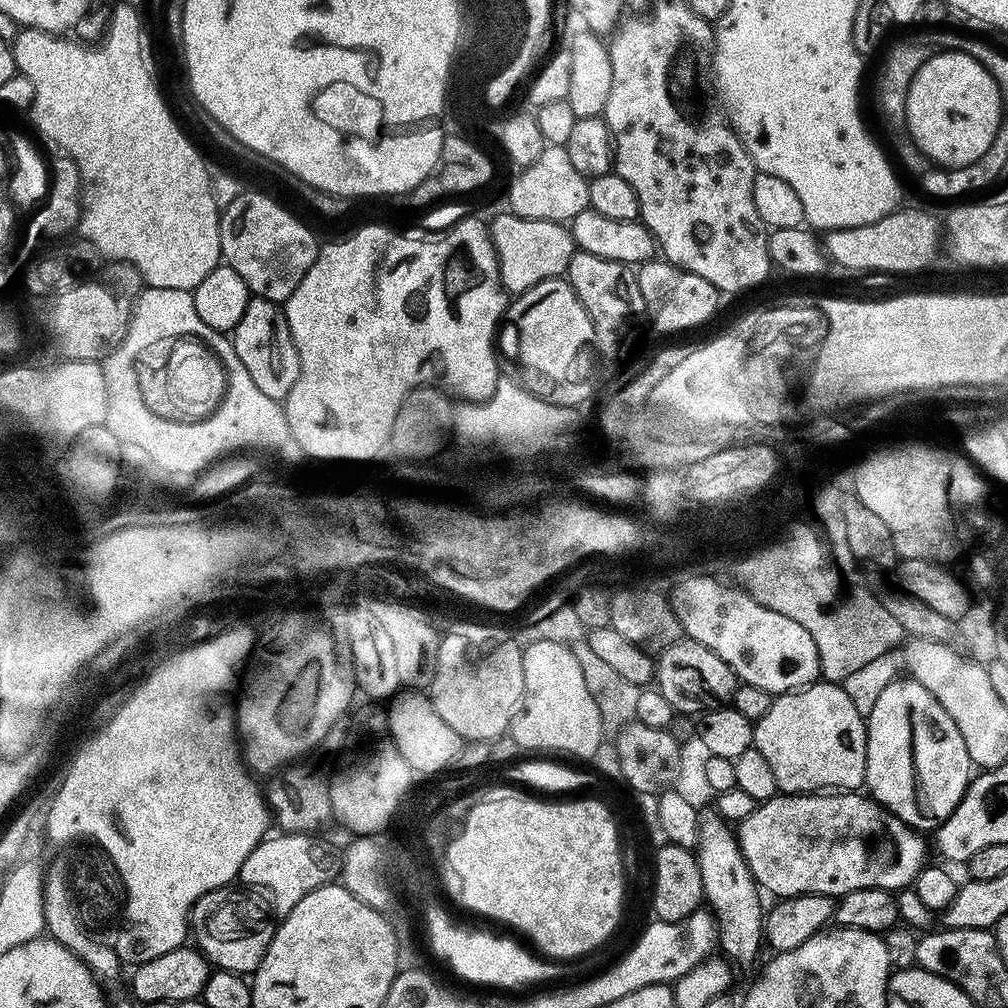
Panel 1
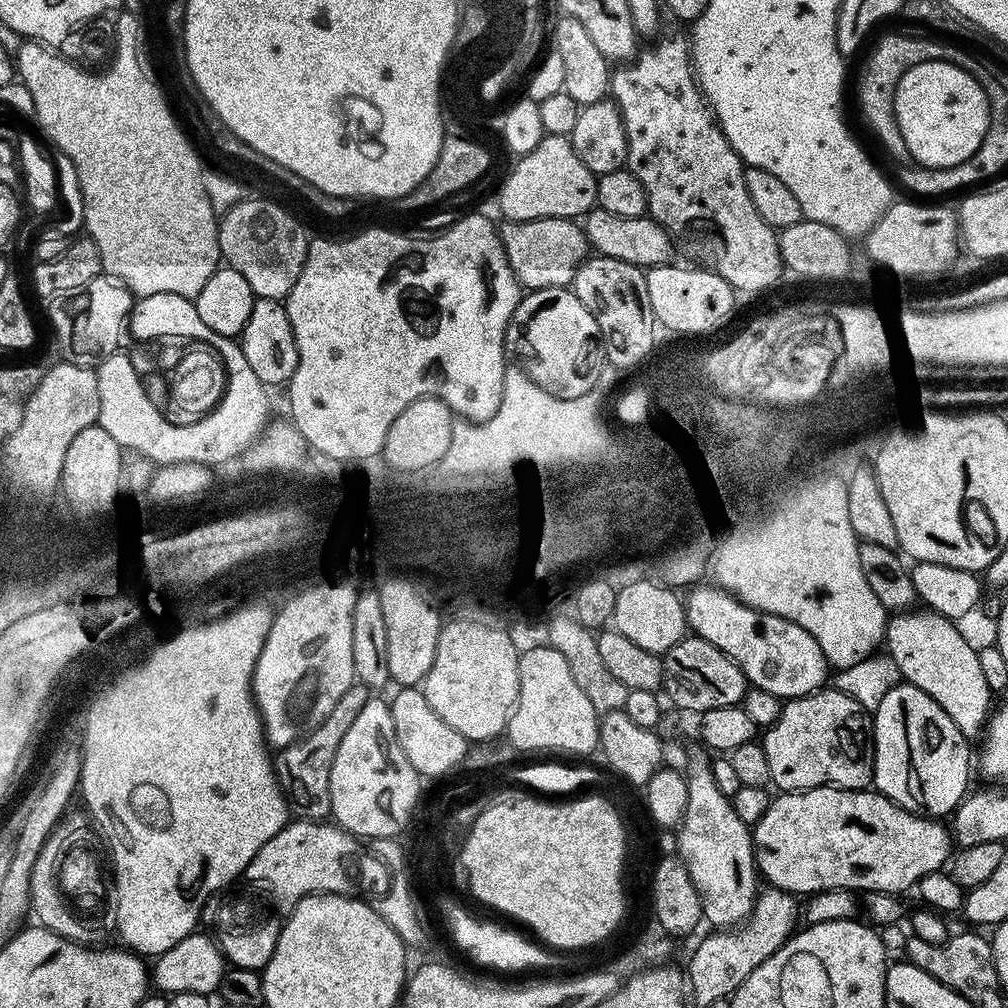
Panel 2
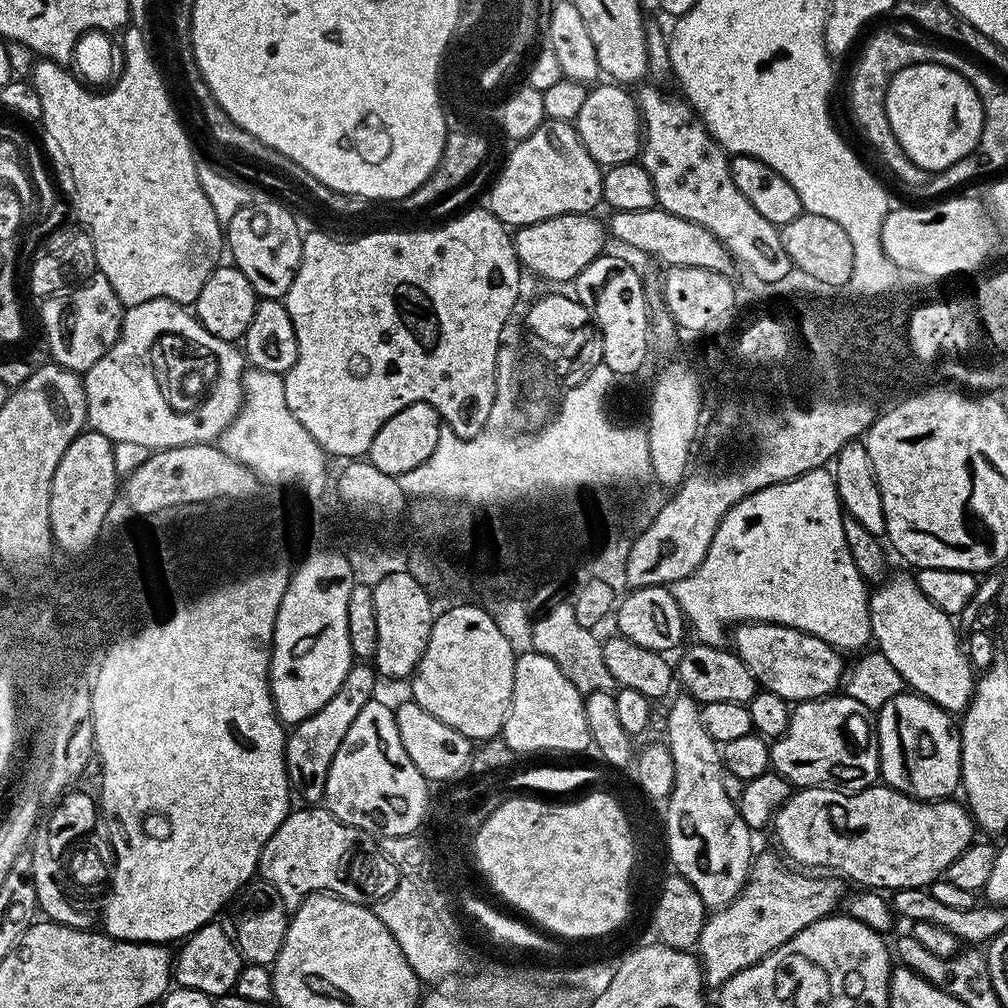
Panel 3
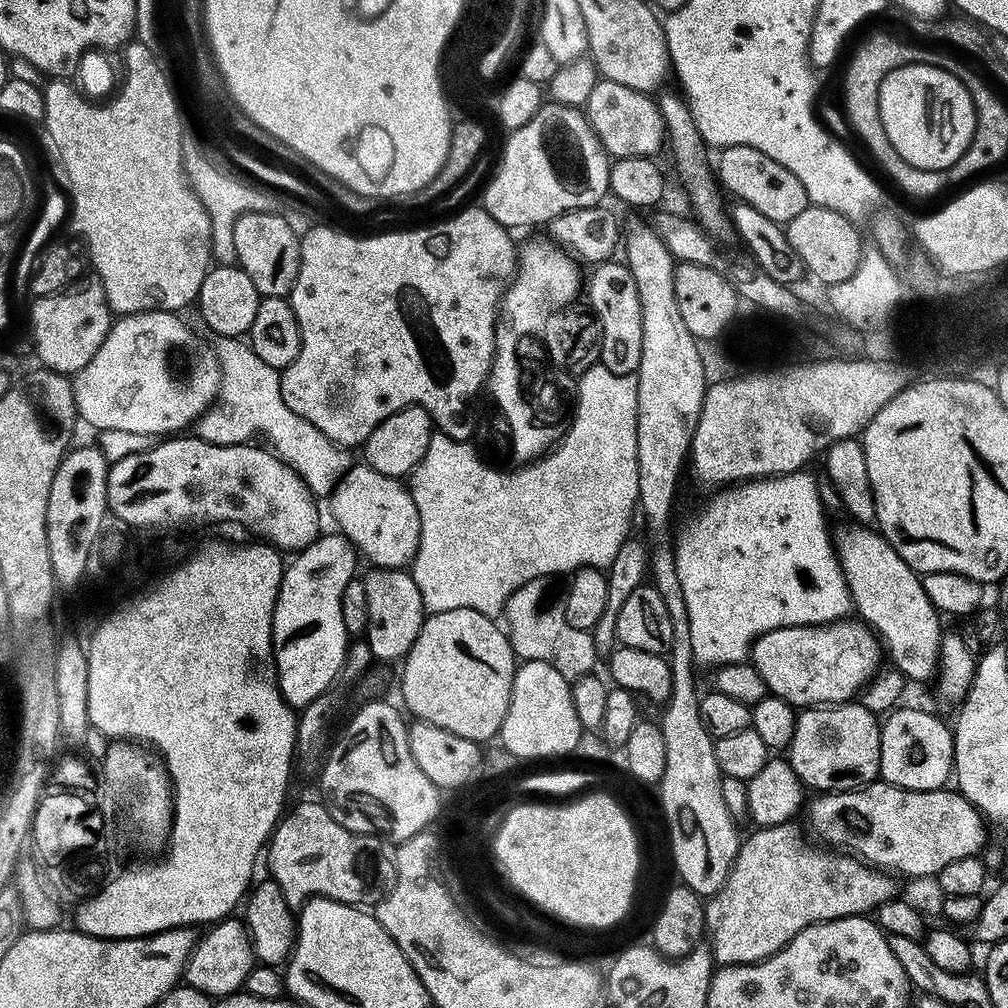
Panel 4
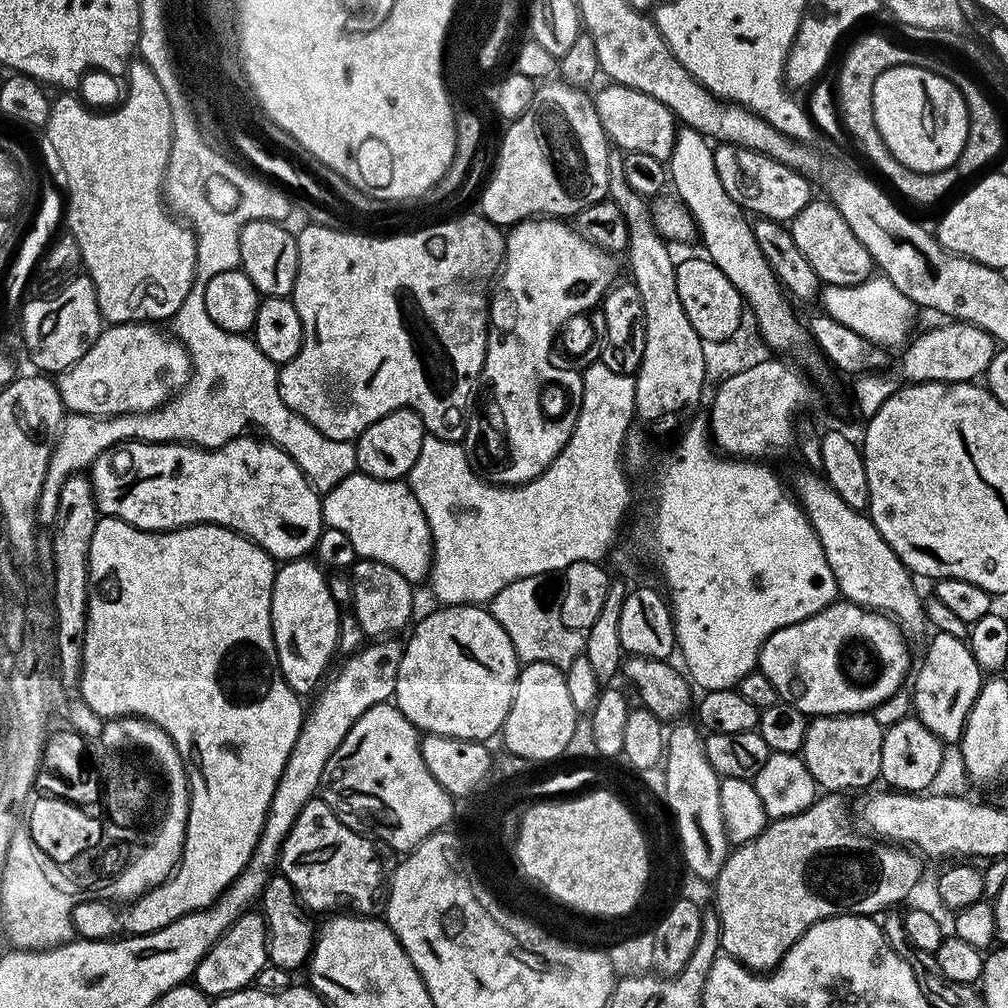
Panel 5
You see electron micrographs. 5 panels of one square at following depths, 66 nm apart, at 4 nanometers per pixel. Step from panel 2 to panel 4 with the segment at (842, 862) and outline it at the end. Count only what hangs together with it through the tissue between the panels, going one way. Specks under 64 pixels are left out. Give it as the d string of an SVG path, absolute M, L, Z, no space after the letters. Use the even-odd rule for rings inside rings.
M873 782L862 788L853 788L850 792L825 792L815 797L817 800L807 805L808 824L829 849L844 849L865 864L875 866L889 873L901 872L904 876L928 876L934 878L942 866L955 862L957 858L980 856L989 843L986 820L979 809L968 801L961 792L951 787L935 788L919 792L909 788L900 788L897 784Z

